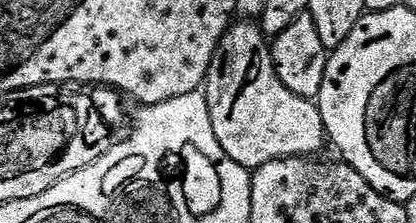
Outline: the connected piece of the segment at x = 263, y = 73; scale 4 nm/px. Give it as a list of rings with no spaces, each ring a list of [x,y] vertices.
[[[234,22],[219,41],[209,66],[209,75],[203,84],[203,94],[211,113],[211,125],[215,129],[215,137],[219,137],[219,145],[223,145],[223,153],[227,153],[231,161],[250,169],[262,167],[276,159],[316,156],[317,150],[327,143],[323,117],[316,102],[301,99],[294,91],[287,89],[283,81],[279,81],[270,40],[256,22],[241,22],[245,23]]]

